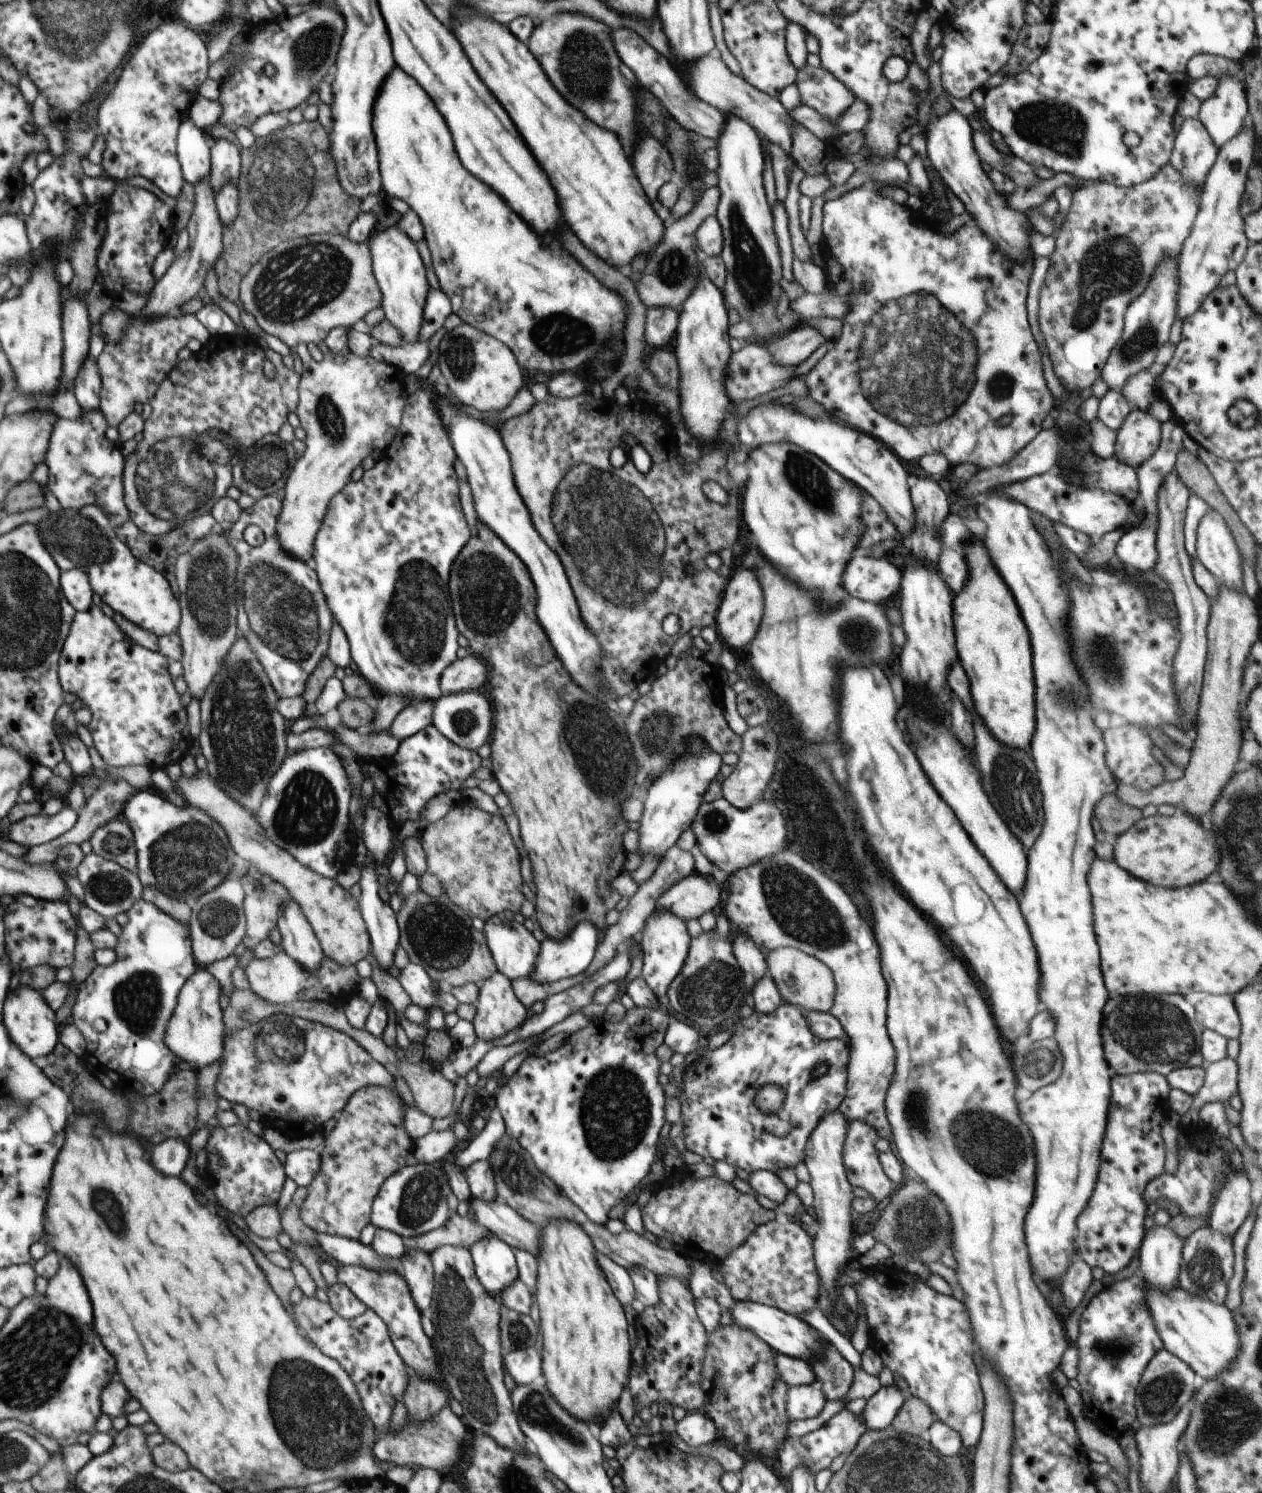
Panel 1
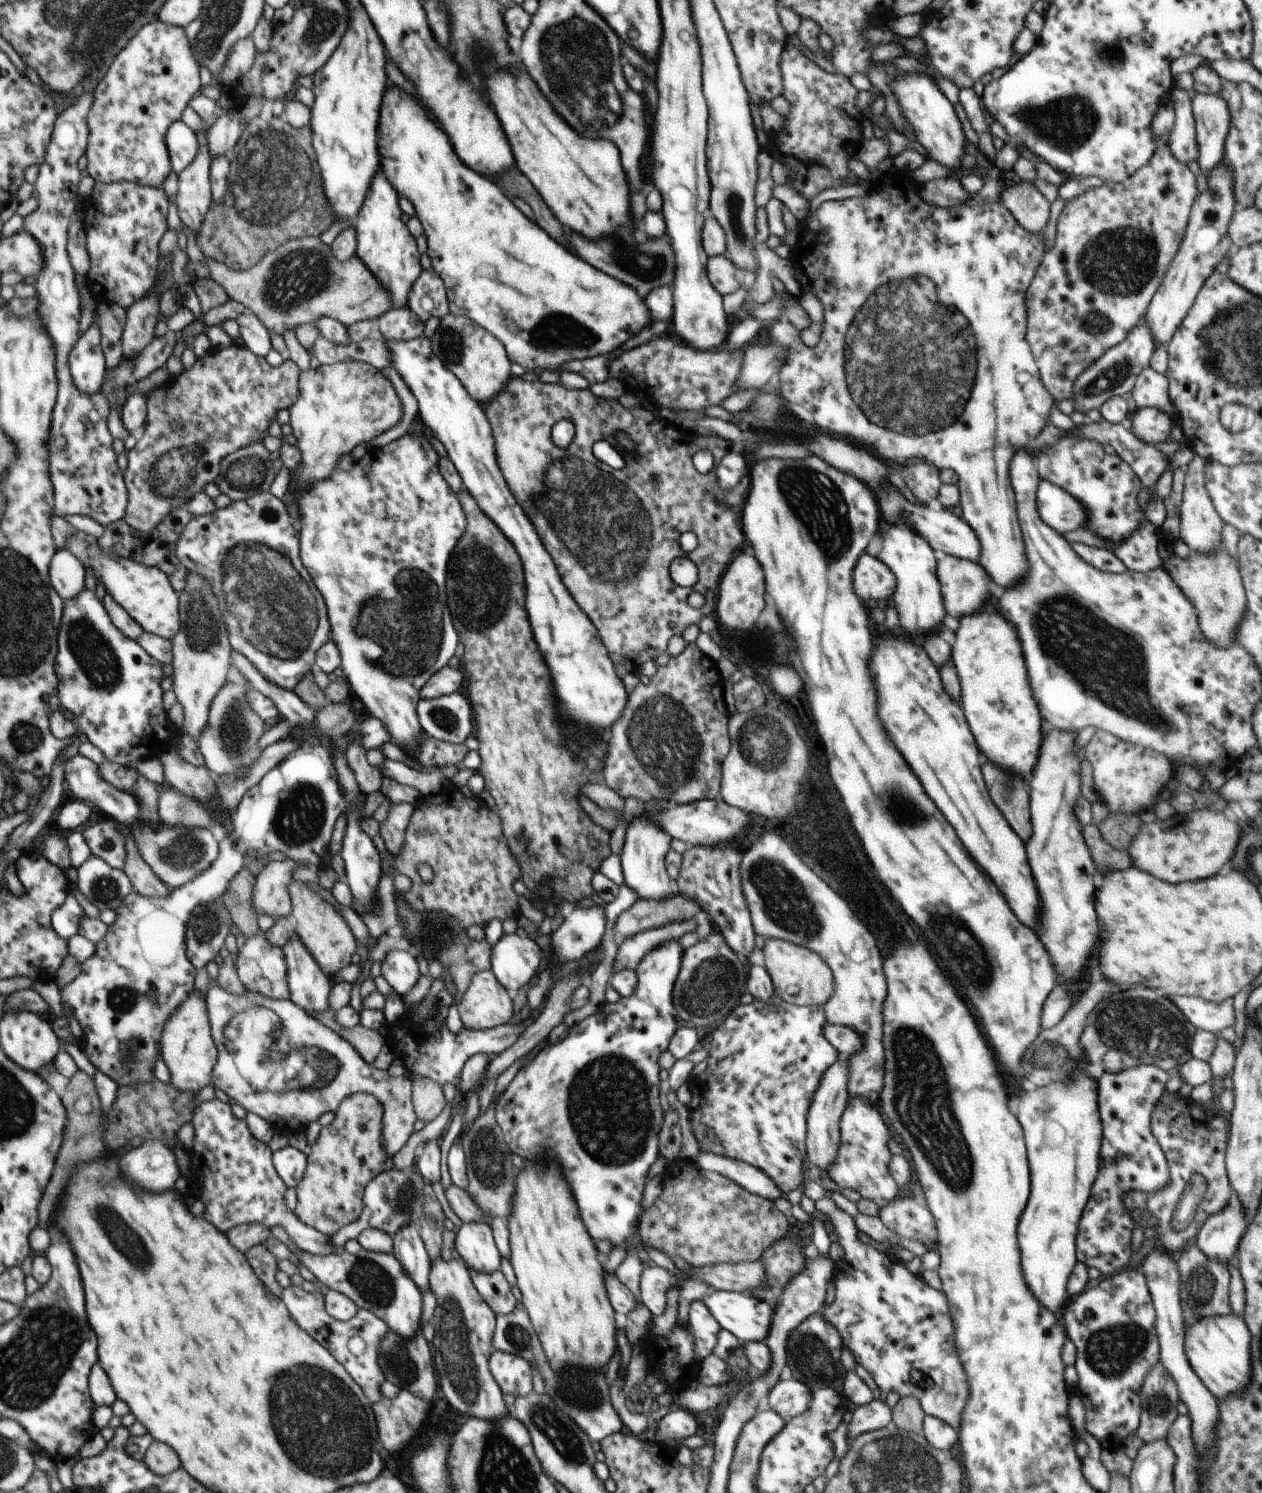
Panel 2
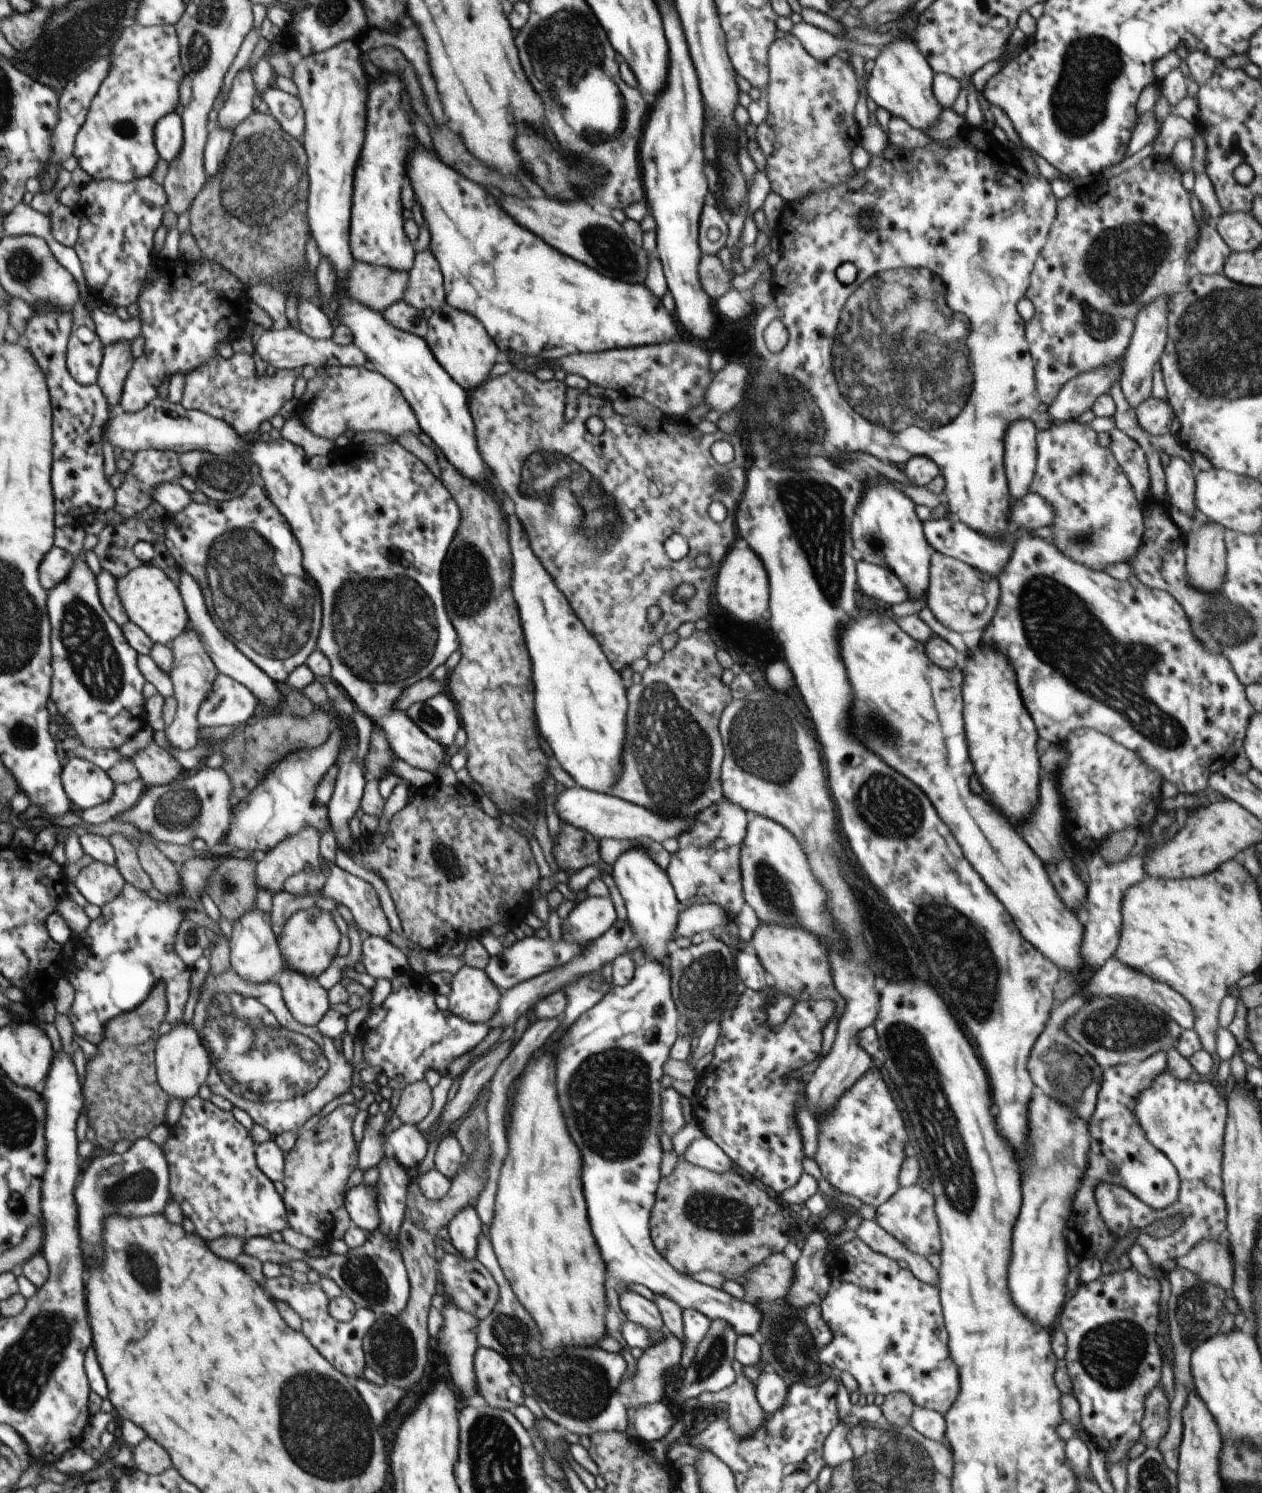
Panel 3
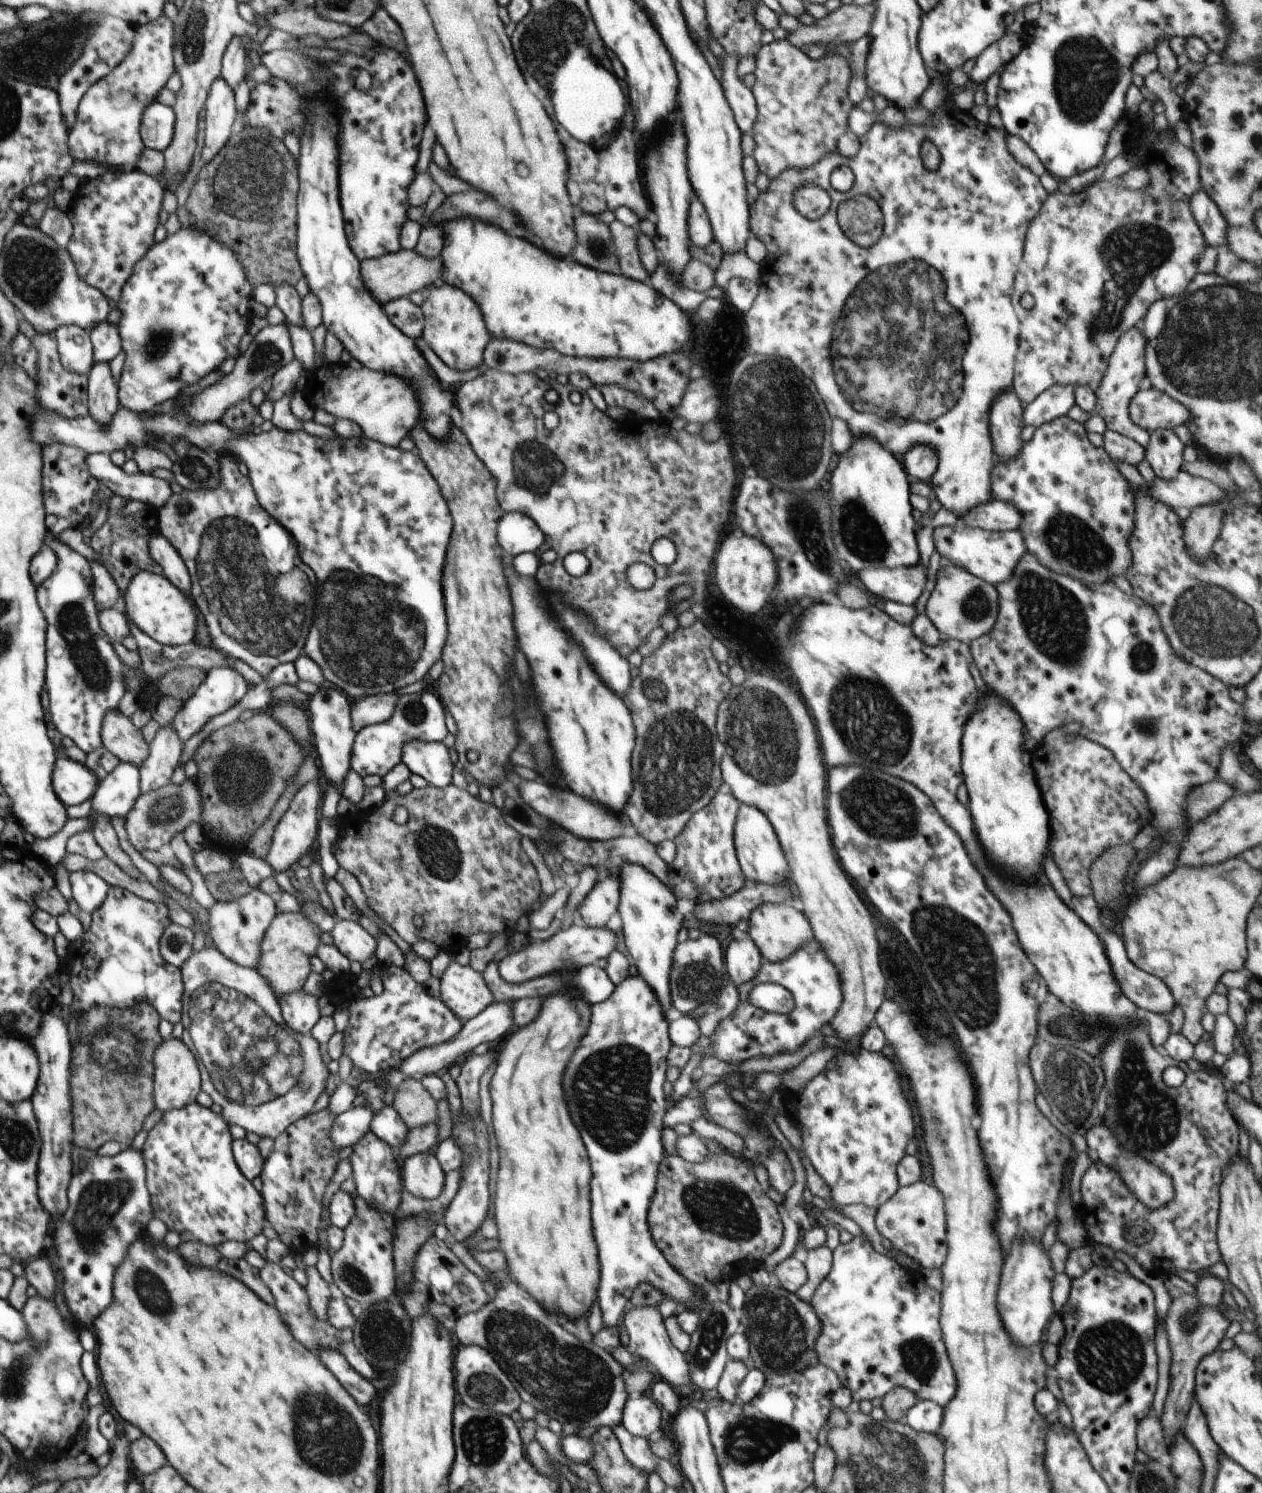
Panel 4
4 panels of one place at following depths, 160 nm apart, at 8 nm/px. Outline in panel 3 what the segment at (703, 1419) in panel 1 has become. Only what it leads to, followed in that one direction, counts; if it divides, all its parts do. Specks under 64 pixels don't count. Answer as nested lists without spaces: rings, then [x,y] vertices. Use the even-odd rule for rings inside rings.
[[[665,1401],[648,1403],[637,1410],[633,1425],[637,1432],[637,1438],[645,1443],[664,1438],[672,1430],[676,1420],[677,1418],[674,1417],[672,1410]]]

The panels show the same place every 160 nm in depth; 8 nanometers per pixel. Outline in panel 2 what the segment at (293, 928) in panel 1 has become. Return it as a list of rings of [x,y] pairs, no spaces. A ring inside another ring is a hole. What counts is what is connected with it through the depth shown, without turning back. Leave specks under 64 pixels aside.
[[[295,931],[283,947],[283,954],[287,964],[289,1000],[308,1016],[312,1016],[312,1012],[326,1010],[333,988],[332,980],[322,972]]]

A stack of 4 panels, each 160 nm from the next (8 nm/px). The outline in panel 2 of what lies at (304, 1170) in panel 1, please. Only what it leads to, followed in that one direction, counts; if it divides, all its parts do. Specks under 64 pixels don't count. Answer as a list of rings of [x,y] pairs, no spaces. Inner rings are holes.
[[[288,1145],[272,1152],[272,1162],[276,1174],[280,1176],[286,1187],[296,1189],[306,1170],[306,1154]]]

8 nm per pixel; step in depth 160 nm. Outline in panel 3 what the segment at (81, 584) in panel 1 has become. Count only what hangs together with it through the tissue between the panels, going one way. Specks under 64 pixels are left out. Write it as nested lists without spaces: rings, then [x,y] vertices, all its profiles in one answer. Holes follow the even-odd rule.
[[[60,547],[51,548],[39,566],[39,580],[43,587],[52,590],[60,584],[70,574],[74,563],[75,555],[72,553]]]

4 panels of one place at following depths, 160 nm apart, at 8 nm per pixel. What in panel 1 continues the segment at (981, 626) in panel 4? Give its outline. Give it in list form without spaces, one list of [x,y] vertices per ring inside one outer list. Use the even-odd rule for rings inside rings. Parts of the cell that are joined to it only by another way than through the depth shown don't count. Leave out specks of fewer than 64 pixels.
[[[944,546],[937,568],[941,579],[957,595],[966,584],[969,573],[967,560],[962,551]]]

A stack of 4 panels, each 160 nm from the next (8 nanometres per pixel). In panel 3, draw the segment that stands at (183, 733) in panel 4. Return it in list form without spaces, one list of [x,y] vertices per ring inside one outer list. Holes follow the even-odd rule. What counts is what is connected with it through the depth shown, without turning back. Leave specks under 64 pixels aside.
[[[219,673],[198,708],[196,722],[199,729],[223,725],[242,727],[253,716],[256,706],[258,700],[246,686]]]

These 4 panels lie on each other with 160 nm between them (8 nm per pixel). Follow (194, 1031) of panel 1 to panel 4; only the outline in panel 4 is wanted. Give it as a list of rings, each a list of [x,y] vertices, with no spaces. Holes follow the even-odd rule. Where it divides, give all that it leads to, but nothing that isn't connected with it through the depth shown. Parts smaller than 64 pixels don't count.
[[[180,1038],[164,1040],[160,1044],[155,1058],[155,1098],[156,1109],[163,1113],[187,1107],[190,1102],[196,1101],[200,1094],[200,1070],[194,1054]]]

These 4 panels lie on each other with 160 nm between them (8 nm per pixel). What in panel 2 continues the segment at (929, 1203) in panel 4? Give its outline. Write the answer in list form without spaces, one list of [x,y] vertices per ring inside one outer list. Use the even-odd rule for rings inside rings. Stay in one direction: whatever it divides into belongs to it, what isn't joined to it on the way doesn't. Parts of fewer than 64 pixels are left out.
[[[908,1191],[879,1210],[880,1220],[886,1228],[903,1238],[919,1240],[929,1250],[938,1244],[935,1221],[930,1210],[922,1206]]]

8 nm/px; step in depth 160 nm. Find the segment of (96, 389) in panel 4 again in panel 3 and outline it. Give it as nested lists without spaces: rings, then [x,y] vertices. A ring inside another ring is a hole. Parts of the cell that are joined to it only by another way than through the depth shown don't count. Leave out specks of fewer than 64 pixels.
[[[121,340],[104,346],[97,384],[103,389],[107,403],[111,404],[116,415],[124,412],[121,407],[123,388],[135,362],[130,349],[131,343],[132,341]]]

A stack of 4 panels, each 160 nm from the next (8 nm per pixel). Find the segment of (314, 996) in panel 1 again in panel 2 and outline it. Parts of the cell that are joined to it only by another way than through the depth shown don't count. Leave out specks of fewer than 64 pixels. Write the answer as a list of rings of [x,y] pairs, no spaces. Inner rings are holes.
[[[259,931],[246,938],[244,945],[238,949],[235,970],[247,990],[273,1000],[290,999],[283,948],[272,946],[265,933]]]

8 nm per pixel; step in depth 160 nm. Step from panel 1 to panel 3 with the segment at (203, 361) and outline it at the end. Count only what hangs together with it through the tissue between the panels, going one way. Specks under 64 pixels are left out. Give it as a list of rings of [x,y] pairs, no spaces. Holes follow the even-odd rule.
[[[236,352],[230,358],[216,354],[210,362],[198,367],[186,376],[180,404],[209,414],[229,424],[240,436],[256,434],[264,420],[279,414],[285,402],[294,398],[294,387],[301,370],[276,369],[274,375],[258,378],[252,355]],[[151,448],[136,451],[131,468],[124,474],[121,486],[115,489],[116,515],[122,517],[124,521],[134,518],[156,501],[156,488],[164,483],[178,483],[183,475],[187,475],[183,472],[184,466],[180,464],[179,456],[179,453],[175,453],[170,449],[158,450]]]

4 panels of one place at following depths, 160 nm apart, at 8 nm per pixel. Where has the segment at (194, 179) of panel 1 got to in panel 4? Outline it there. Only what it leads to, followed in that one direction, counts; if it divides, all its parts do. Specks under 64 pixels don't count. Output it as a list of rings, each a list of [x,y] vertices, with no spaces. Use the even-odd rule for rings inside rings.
[[[152,102],[143,116],[142,140],[148,149],[155,149],[164,153],[170,146],[174,136],[176,116],[170,106],[164,106],[160,102]]]

